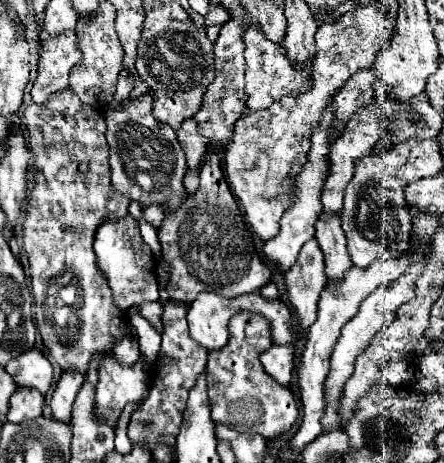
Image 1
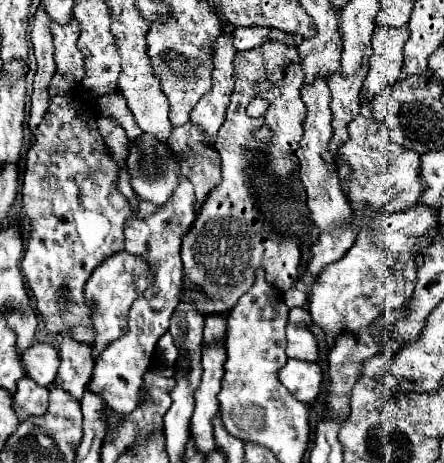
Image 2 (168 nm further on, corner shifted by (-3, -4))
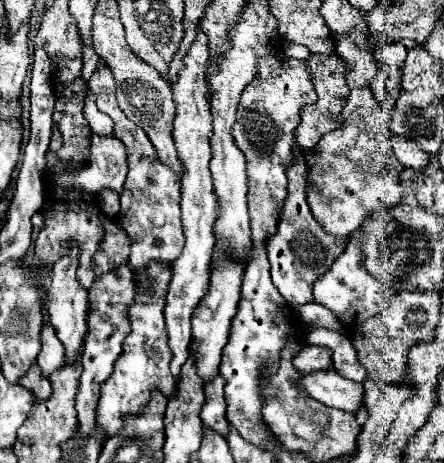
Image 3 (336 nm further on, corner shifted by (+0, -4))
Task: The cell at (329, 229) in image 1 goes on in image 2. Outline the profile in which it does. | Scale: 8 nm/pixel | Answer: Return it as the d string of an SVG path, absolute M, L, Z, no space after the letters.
M316 77L316 83L302 85L300 89L302 101L306 103L306 119L304 119L304 135L300 139L300 149L296 151L300 161L300 179L304 183L306 195L308 195L308 207L312 211L312 219L316 227L324 233L330 233L334 229L344 227L346 219L350 217L350 205L344 193L340 191L340 181L336 175L336 167L328 167L322 161L322 153L332 137L332 125L330 125L330 89L326 77Z

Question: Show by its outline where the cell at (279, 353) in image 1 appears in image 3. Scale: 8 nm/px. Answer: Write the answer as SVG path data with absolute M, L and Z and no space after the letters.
M333 369L301 377L299 387L327 407L337 407L353 415L363 409L363 383L343 379Z

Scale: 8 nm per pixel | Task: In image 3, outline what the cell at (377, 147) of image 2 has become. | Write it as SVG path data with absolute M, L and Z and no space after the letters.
M345 35L335 38L337 52L351 65L345 75L351 93L343 107L343 127L325 133L317 145L317 159L307 181L307 203L327 233L349 237L349 233L359 229L363 219L379 205L397 205L401 201L399 175L403 165L397 161L393 151L389 151L389 131L381 125L379 105L369 87L369 81L377 75L373 49L357 49L357 45Z

